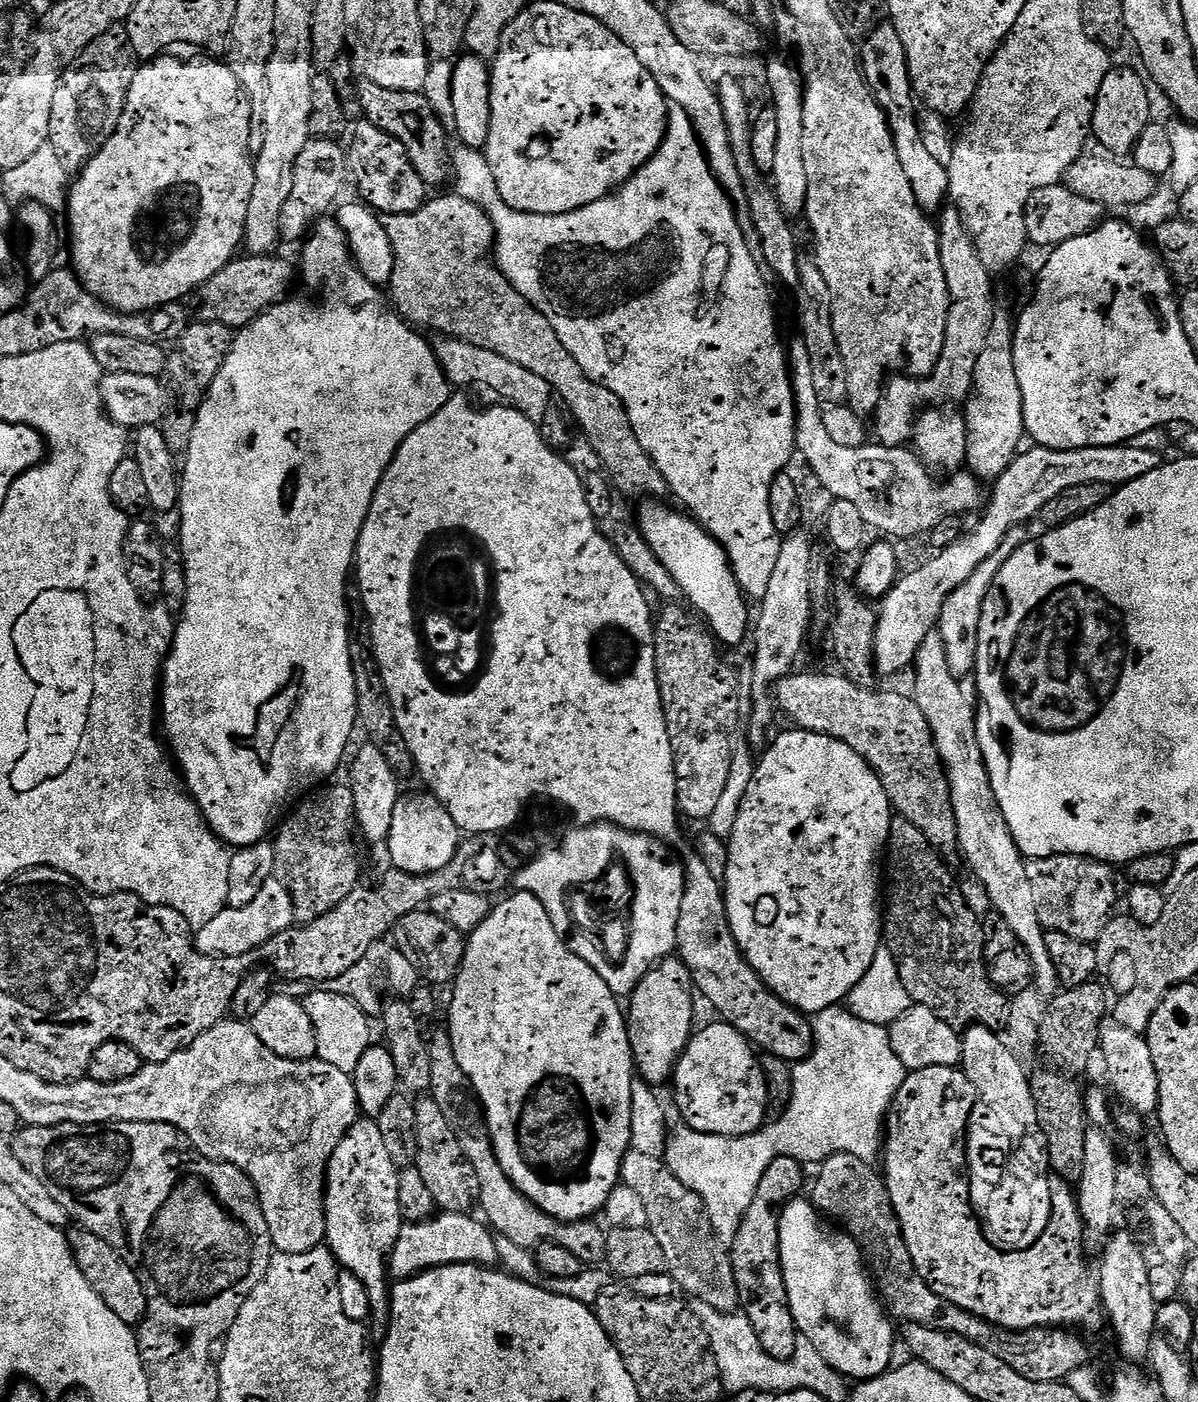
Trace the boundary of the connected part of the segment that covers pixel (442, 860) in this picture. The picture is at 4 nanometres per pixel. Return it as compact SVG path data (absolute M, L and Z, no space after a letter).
M431 793L401 795L392 812L389 834L384 843L388 848L391 867L404 873L434 873L446 866L457 852L462 834L450 814Z

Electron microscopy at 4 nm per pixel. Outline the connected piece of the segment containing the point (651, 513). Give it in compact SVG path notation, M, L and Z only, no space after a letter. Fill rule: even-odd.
M648 498L641 503L644 505L640 508L638 529L644 536L648 549L674 578L683 599L688 599L708 619L707 627L721 645L740 644L743 640L745 643L750 632L750 612L748 616L747 608L749 605L744 593L740 591L740 583L732 572L723 545L713 540L706 529L683 511L675 512L660 503L664 502L656 498Z

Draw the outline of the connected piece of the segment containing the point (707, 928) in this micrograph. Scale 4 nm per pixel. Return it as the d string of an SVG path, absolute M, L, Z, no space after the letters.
M701 874L697 880L687 881L682 898L682 906L678 906L678 926L676 927L676 952L678 958L686 966L692 979L691 987L704 995L704 1000L717 1012L719 1019L725 1024L734 1026L761 1053L769 1052L780 1060L795 1062L803 1060L812 1049L812 1025L805 1013L796 1011L789 1004L783 1004L756 976L756 971L744 960L740 947L732 936L728 925L728 914L724 911L724 894L722 884L707 874Z

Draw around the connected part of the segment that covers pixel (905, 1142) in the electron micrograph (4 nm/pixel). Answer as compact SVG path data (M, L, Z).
M930 1066L917 1072L909 1071L886 1117L886 1135L882 1140L882 1183L888 1189L888 1202L896 1215L903 1251L904 1248L908 1251L908 1256L916 1267L915 1275L932 1289L935 1296L941 1296L946 1302L977 1316L979 1320L1007 1330L1010 1325L1016 1324L1016 1318L1012 1318L1012 1308L1022 1300L1020 1294L1018 1298L1012 1298L1012 1274L1058 1274L1056 1270L1052 1270L1052 1266L1048 1268L1050 1260L1056 1260L1056 1256L1040 1258L1038 1254L1064 1252L1072 1254L1070 1258L1076 1260L1078 1252L1086 1252L1086 1229L1076 1206L1075 1191L1065 1181L1056 1178L1053 1179L1050 1203L1053 1217L1050 1230L1043 1235L1043 1239L1034 1241L1027 1251L1019 1252L999 1252L982 1245L979 1238L980 1229L970 1211L970 1188L966 1183L961 1161L956 1161L956 1147L961 1147L962 1133L968 1123L973 1099L972 1086L959 1067Z

